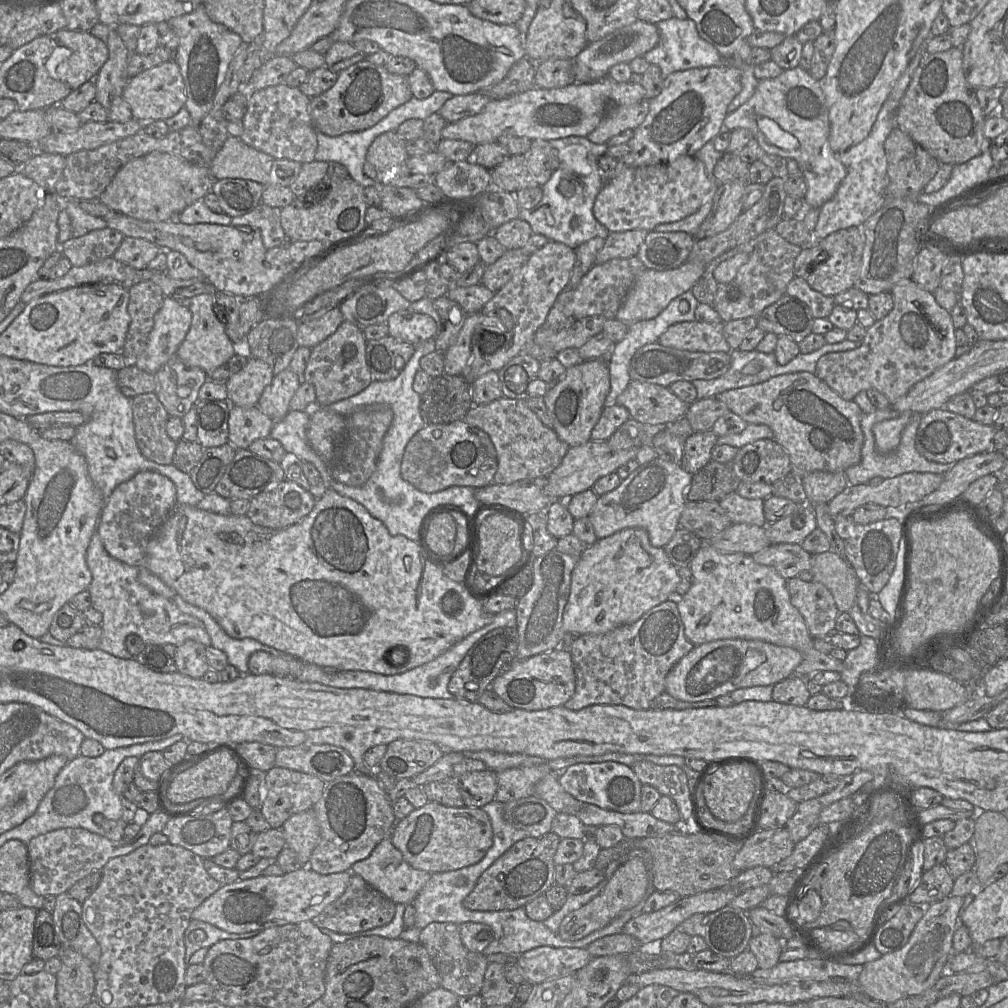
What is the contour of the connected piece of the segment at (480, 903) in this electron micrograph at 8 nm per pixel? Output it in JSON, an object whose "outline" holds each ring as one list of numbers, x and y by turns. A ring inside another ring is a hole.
{"outline":[[550,831,542,837,527,836,514,843,482,873,474,889,463,900,463,906,473,911,514,910,545,894,555,883,554,856,560,840]]}

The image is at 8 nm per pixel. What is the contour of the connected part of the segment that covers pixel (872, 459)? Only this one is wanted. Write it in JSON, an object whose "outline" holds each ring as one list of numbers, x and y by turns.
{"outline":[[891,408,885,410,876,409,875,412,863,414,860,423,861,430,864,435,864,443,861,450,861,461,859,464,851,466,845,470,844,473,847,478,848,485,855,486,860,484,868,484,871,479,876,477,882,479,889,479,910,472,945,474,946,472,950,471,952,467,956,464,936,463,927,460,919,454,915,447,915,438,921,418,924,415,920,413,914,413,911,416,908,424,902,432,900,443,894,451,888,454,878,453,875,449,875,441,872,432,872,427,878,422,895,418,897,417,897,415,898,413,892,410]]}

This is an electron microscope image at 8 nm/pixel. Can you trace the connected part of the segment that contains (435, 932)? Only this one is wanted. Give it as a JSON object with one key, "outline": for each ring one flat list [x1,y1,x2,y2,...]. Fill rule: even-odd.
{"outline":[[432,922,423,928,419,936,420,944,426,949,440,976,440,987,453,992,458,997,480,995,487,956,472,952,462,943,459,926,454,923]]}

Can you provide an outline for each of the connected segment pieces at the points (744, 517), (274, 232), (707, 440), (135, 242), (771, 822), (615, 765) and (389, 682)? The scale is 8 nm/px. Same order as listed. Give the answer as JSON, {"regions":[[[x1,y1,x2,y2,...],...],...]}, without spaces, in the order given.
{"regions":[[[734,492,720,500,719,504,732,524,743,523,759,527,767,524,762,499,746,499]],[[259,203,249,213,232,217,231,225,258,228,266,250,287,245,288,239,280,223,280,212,281,208]],[[712,431,694,432,685,439,681,466,691,475,704,467,711,458,711,451,718,436]],[[124,237,113,257,135,269,145,269,159,253,159,247,145,239]],[[767,791,762,803,759,829,785,827,787,821,796,812,798,802,786,794]],[[614,761,575,763,558,773,558,780,567,793,580,801,622,813,641,811,642,783,625,764]],[[509,609,494,616,491,623,469,634,443,654,421,666,396,675,382,675,363,671,337,671,308,664,297,677,301,682,320,683,335,688,360,688,397,694,410,694,422,698,454,699,448,690,449,681,470,648,485,634,498,627,515,627,517,621,515,609]]]}

